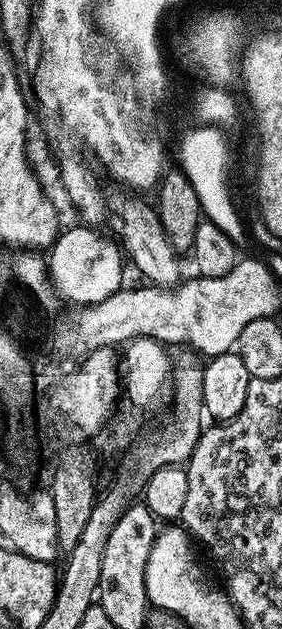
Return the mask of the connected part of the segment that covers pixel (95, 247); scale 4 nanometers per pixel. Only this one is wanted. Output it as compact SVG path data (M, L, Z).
M77 224L71 230L63 229L53 246L48 250L48 269L50 271L50 283L54 285L54 290L58 293L59 299L68 301L75 307L91 306L100 300L108 300L117 290L123 289L122 282L122 260L124 254L119 243L113 237L105 238L104 235L90 224Z

